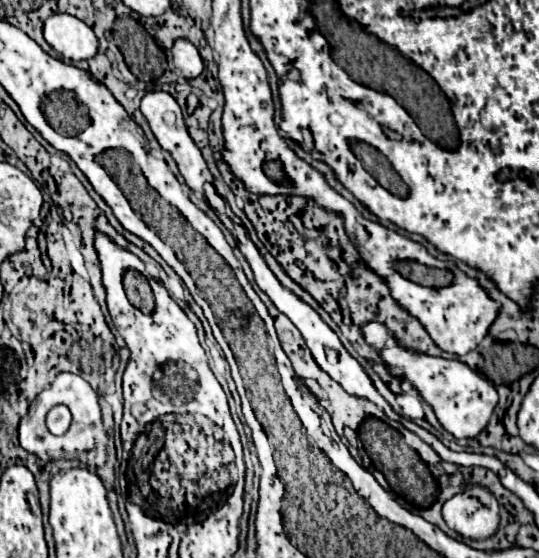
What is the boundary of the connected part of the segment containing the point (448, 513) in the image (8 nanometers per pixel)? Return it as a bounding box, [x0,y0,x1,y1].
[442,485,500,541]

